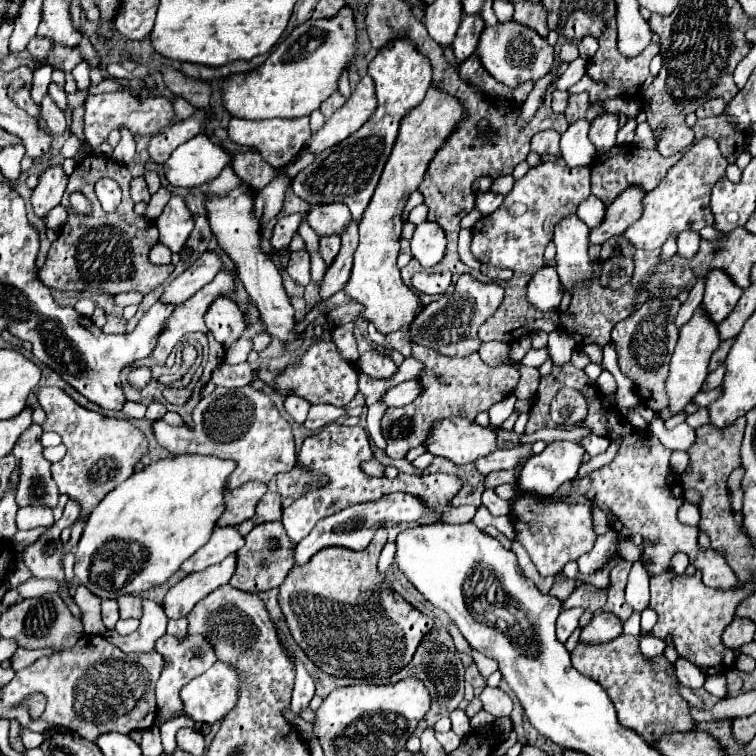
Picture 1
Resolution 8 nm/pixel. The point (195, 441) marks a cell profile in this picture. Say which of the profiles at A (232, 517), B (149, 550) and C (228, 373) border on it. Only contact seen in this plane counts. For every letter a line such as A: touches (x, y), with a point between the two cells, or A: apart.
A: touches (246, 483)
B: touches (217, 457)
C: touches (233, 387)

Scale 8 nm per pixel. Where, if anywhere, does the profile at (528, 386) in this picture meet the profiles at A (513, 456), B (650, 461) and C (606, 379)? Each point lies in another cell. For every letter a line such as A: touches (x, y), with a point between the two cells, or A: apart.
A: apart
B: touches (539, 384)
C: apart

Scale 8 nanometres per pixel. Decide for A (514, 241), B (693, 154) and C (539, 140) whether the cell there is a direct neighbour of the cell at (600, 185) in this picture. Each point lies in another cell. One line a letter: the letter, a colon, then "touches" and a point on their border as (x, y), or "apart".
A: touches (590, 179)
B: touches (665, 174)
C: apart

